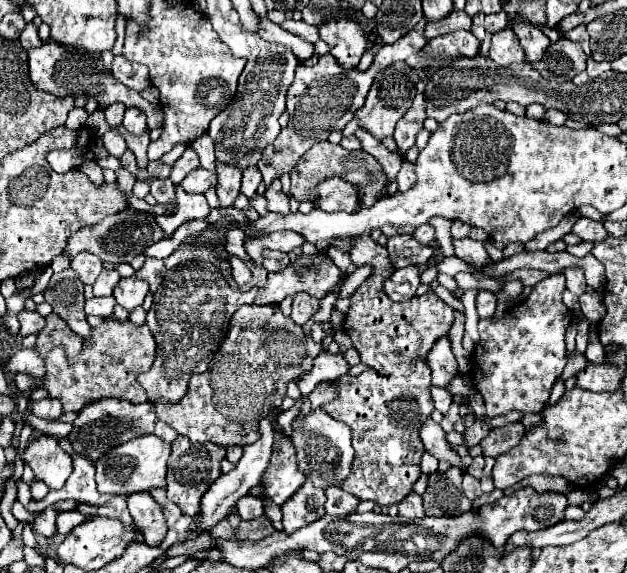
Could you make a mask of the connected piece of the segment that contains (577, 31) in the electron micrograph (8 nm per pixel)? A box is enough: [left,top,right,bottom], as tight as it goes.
[564,24,590,54]

